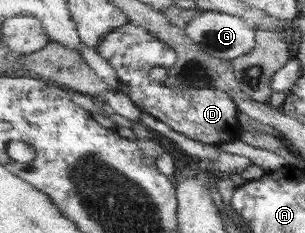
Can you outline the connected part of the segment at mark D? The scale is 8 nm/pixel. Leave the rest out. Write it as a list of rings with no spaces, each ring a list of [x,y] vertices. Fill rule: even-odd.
[[[129,22],[107,35],[96,51],[116,70],[118,85],[137,107],[169,125],[173,131],[203,144],[219,145],[240,140],[243,132],[237,119],[240,111],[229,93],[214,87],[169,87],[149,77],[153,67],[173,67],[179,57],[173,47],[148,29]]]

